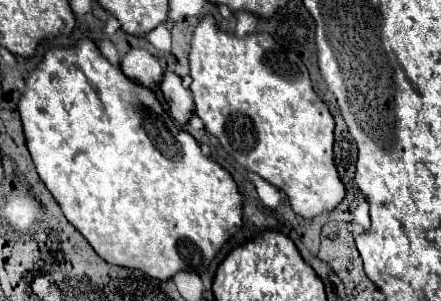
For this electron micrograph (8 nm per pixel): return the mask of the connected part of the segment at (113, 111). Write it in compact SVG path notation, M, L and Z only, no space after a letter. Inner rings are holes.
M80 39L78 45L74 45L74 47L68 47L68 49L54 47L54 49L46 51L42 63L32 71L30 79L26 81L26 91L20 99L18 109L20 109L22 123L24 123L26 145L34 159L40 179L44 181L46 189L54 195L54 199L60 203L66 219L86 237L86 241L92 245L92 249L110 265L138 269L142 273L146 273L148 277L154 277L160 281L170 281L178 271L204 273L210 267L212 259L222 249L222 245L240 231L240 227L242 227L242 195L240 195L238 185L234 183L232 175L226 169L222 169L218 163L214 163L212 159L204 157L200 151L200 145L196 143L196 139L190 133L182 131L182 143L180 143L180 129L176 127L172 117L162 109L156 95L150 89L130 81L120 71L120 67L114 67L106 57L102 57L102 53L94 45L94 41Z

